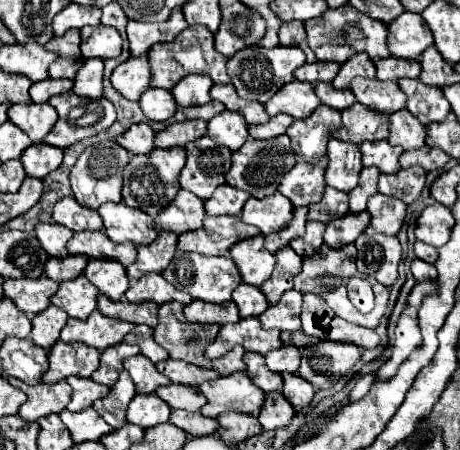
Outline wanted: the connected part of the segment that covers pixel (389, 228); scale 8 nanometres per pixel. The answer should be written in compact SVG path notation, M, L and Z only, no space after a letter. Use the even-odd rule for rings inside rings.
M374 194L368 200L366 210L372 216L370 226L366 228L366 234L382 232L388 236L396 236L406 218L406 204L398 198L390 198L384 194Z

